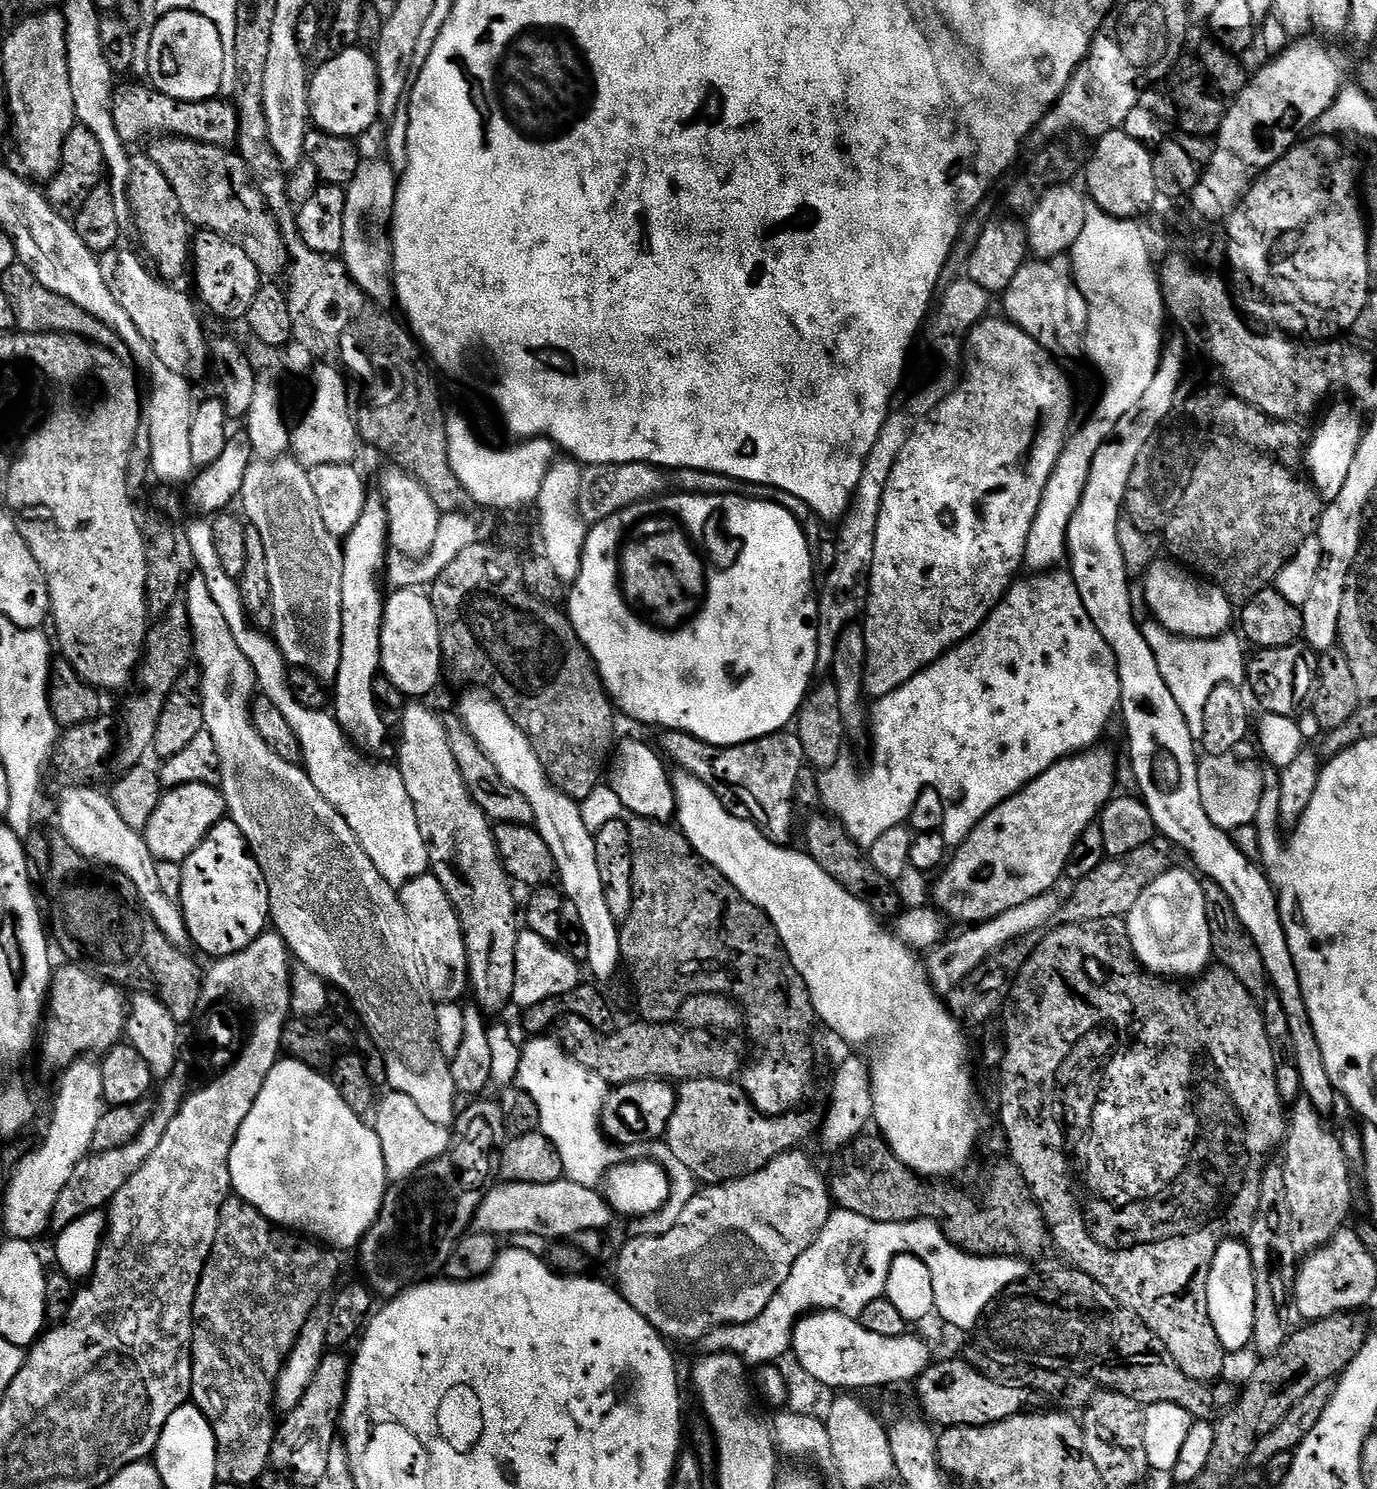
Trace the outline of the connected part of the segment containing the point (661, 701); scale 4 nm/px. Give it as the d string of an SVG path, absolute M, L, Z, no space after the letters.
M661 494L650 500L640 500L632 504L629 508L623 508L618 514L610 514L602 522L591 525L588 529L586 546L582 554L582 570L578 574L574 585L576 593L569 595L566 600L566 615L571 620L578 638L586 646L586 650L596 663L596 670L601 680L604 681L604 690L608 693L613 705L620 708L632 720L637 720L640 724L657 724L660 730L671 730L673 732L685 732L694 738L698 738L707 744L716 744L719 748L728 748L731 744L750 744L753 740L769 736L775 732L785 731L795 721L796 713L804 704L804 698L810 691L813 683L812 674L816 669L816 651L818 650L818 634L816 633L816 619L818 618L817 593L812 592L812 549L810 539L804 533L802 525L796 521L796 516L788 508L783 508L780 504L771 504L768 500L747 500L744 496L668 496Z

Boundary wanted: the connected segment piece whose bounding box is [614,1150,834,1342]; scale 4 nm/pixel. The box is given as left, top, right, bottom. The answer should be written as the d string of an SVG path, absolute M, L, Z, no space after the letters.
M789 1150L783 1152L781 1156L774 1157L766 1167L760 1168L756 1173L744 1176L740 1180L731 1180L728 1184L701 1187L696 1196L692 1197L689 1205L682 1211L681 1218L678 1219L672 1230L661 1236L631 1238L627 1241L628 1245L625 1248L621 1247L619 1249L614 1260L617 1280L615 1280L615 1283L618 1285L618 1291L626 1302L630 1302L630 1306L634 1306L634 1310L638 1310L638 1314L642 1314L642 1318L646 1318L646 1322L650 1322L650 1326L654 1326L660 1331L661 1336L672 1342L675 1342L675 1340L700 1342L716 1328L724 1325L744 1324L752 1319L758 1319L766 1306L770 1305L770 1300L774 1298L779 1288L786 1282L786 1278L790 1276L794 1262L798 1262L798 1258L802 1258L802 1254L806 1254L806 1250L810 1250L810 1246L818 1238L822 1226L826 1226L826 1222L834 1211L834 1201L829 1181L820 1177L820 1172L812 1165L811 1158L800 1151Z

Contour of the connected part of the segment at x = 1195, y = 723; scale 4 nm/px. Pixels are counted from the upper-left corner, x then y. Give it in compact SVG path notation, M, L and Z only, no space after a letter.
M1155 622L1145 623L1142 631L1150 650L1154 650L1158 670L1162 670L1162 678L1166 678L1170 694L1174 694L1174 702L1178 702L1186 718L1186 726L1190 726L1190 734L1199 742L1202 738L1206 702L1210 699L1210 694L1214 694L1219 684L1240 686L1245 683L1246 655L1244 656L1245 645L1241 637L1225 634L1212 640L1190 640L1187 636L1176 636L1166 631L1161 624Z

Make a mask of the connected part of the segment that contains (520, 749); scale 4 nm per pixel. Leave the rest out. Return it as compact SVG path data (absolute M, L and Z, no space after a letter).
M483 690L468 691L472 692L466 693L460 700L461 717L459 716L459 719L465 730L476 739L478 746L482 746L486 758L490 758L490 762L494 762L498 774L502 774L502 778L506 778L506 782L510 782L510 786L514 786L514 790L518 790L522 794L522 798L526 798L526 802L530 802L534 827L537 832L542 834L546 846L550 846L550 854L554 854L556 876L558 877L558 884L559 880L561 884L559 887L566 899L574 902L574 906L578 906L578 918L582 918L582 930L588 939L586 968L588 964L589 970L597 976L597 978L595 977L597 981L608 980L615 974L616 967L621 967L622 964L620 958L620 924L614 918L614 914L610 914L610 910L606 906L606 894L602 894L602 878L598 875L598 858L596 857L596 837L590 830L586 830L586 822L582 822L579 803L571 800L563 790L553 784L546 774L534 746L528 740L528 735L512 721L510 714L506 714L500 701Z

